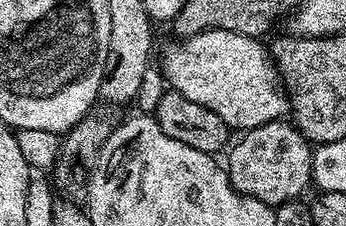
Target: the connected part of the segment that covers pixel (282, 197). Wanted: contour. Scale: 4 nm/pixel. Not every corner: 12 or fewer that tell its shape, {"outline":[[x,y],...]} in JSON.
{"outline":[[262,123],[226,152],[242,195],[298,200],[312,182],[312,144],[298,127]]}

